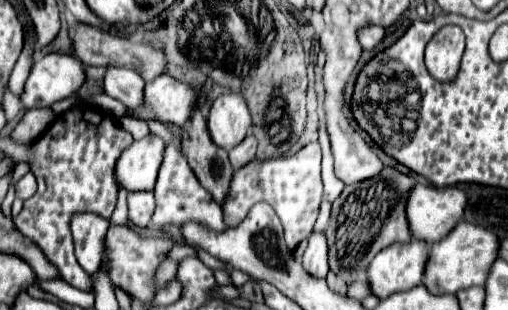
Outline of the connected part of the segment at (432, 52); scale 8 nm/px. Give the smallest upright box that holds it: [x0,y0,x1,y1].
[424,26,465,82]

